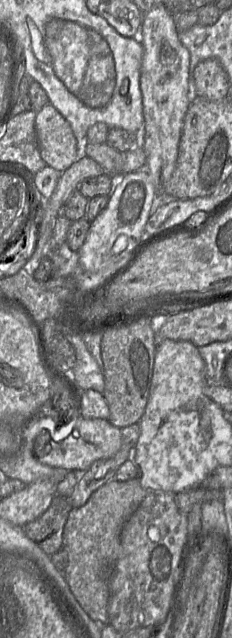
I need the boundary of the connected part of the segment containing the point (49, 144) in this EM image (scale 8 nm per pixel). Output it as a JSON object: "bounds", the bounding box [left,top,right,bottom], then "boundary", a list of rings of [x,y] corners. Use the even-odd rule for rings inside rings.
{"bounds":[35,103,77,172],"boundary":[[[49,103],[36,111],[35,131],[41,157],[47,166],[63,172],[77,160],[73,133]]]}

